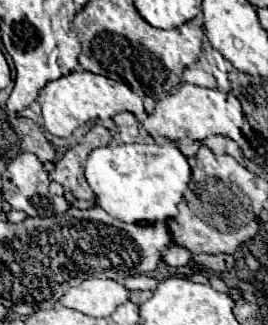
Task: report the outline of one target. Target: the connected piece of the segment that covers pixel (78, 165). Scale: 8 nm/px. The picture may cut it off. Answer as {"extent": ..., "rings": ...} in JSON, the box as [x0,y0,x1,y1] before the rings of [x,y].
{"extent":[50,145,96,209],"rings":[[[76,145],[56,163],[56,169],[50,173],[52,181],[58,181],[64,187],[64,197],[72,207],[90,209],[96,205],[96,195],[86,183],[84,167],[90,149],[84,145]]]}

